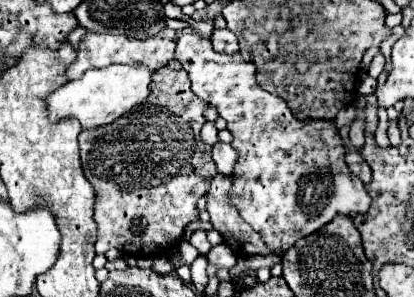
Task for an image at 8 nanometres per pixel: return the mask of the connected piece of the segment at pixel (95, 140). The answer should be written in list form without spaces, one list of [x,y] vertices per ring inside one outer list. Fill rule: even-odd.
[[[162,67],[154,73],[154,91],[144,105],[138,105],[110,125],[84,129],[78,135],[84,175],[96,191],[96,253],[118,249],[126,255],[146,257],[160,249],[172,247],[176,239],[182,237],[184,227],[192,221],[198,221],[196,203],[210,189],[210,181],[218,173],[212,161],[212,145],[206,145],[200,137],[200,129],[206,123],[206,107],[208,103],[192,93],[190,79],[184,69],[172,71],[168,67]]]

